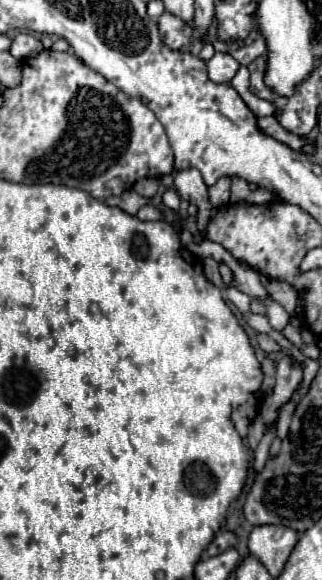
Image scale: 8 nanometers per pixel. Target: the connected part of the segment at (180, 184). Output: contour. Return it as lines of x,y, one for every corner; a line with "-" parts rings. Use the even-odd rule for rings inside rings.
187,168
187,170
175,172
175,190
179,192
179,196
183,200
189,200
199,206
197,224
199,224
201,234
205,234
205,226
211,220
211,216
215,214
215,206
211,206
211,202
207,200
207,186
201,178
201,172
197,168

